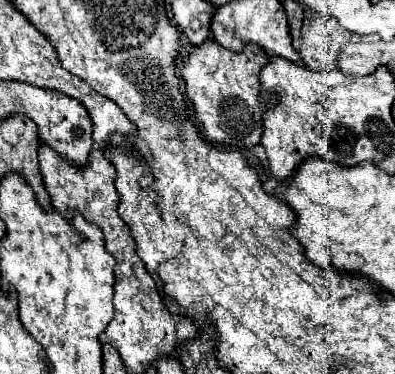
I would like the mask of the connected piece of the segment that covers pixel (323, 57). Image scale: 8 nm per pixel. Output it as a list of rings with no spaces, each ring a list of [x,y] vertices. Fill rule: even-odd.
[[[320,18],[302,30],[302,38],[300,38],[296,50],[308,68],[332,70],[332,68],[338,68],[336,60],[338,60],[340,48],[348,42],[360,42],[360,40],[374,42],[374,40],[378,40],[378,36],[376,34],[358,36],[358,34],[342,28],[334,18]]]

